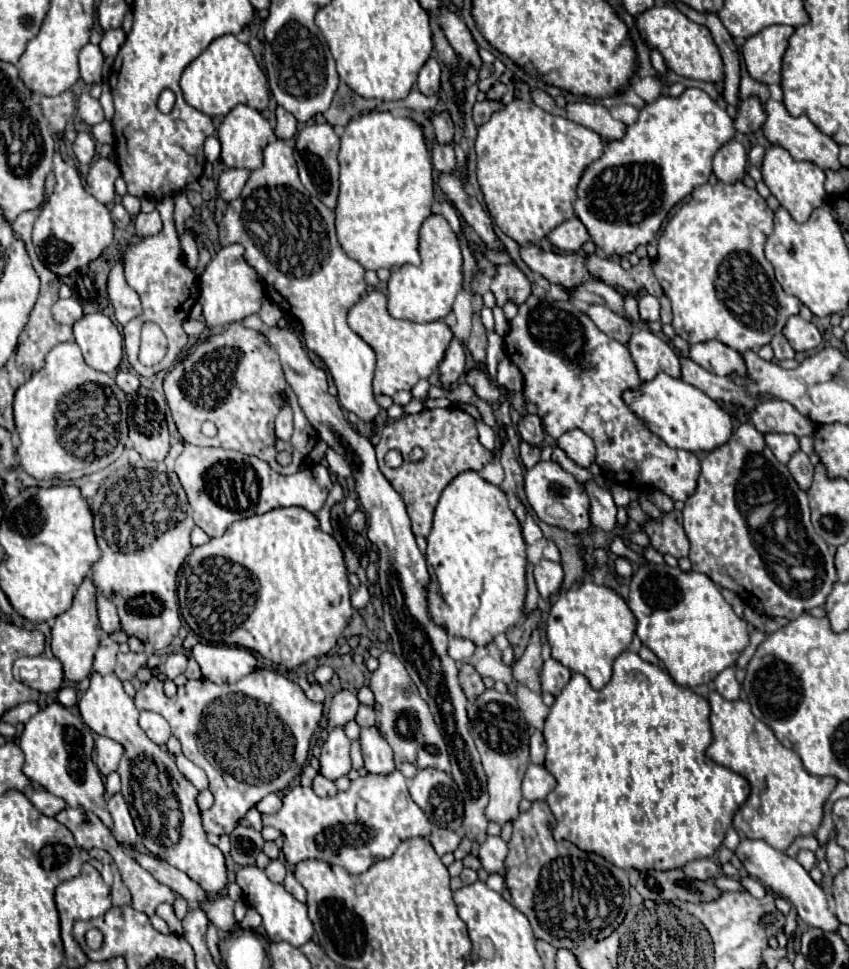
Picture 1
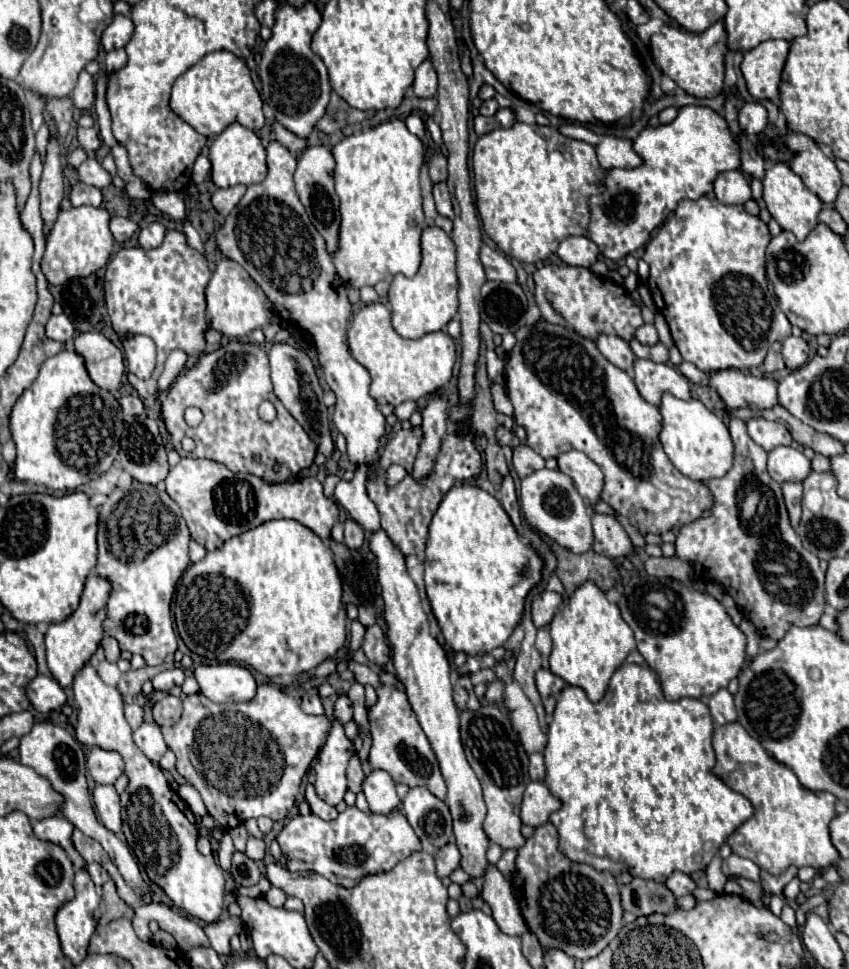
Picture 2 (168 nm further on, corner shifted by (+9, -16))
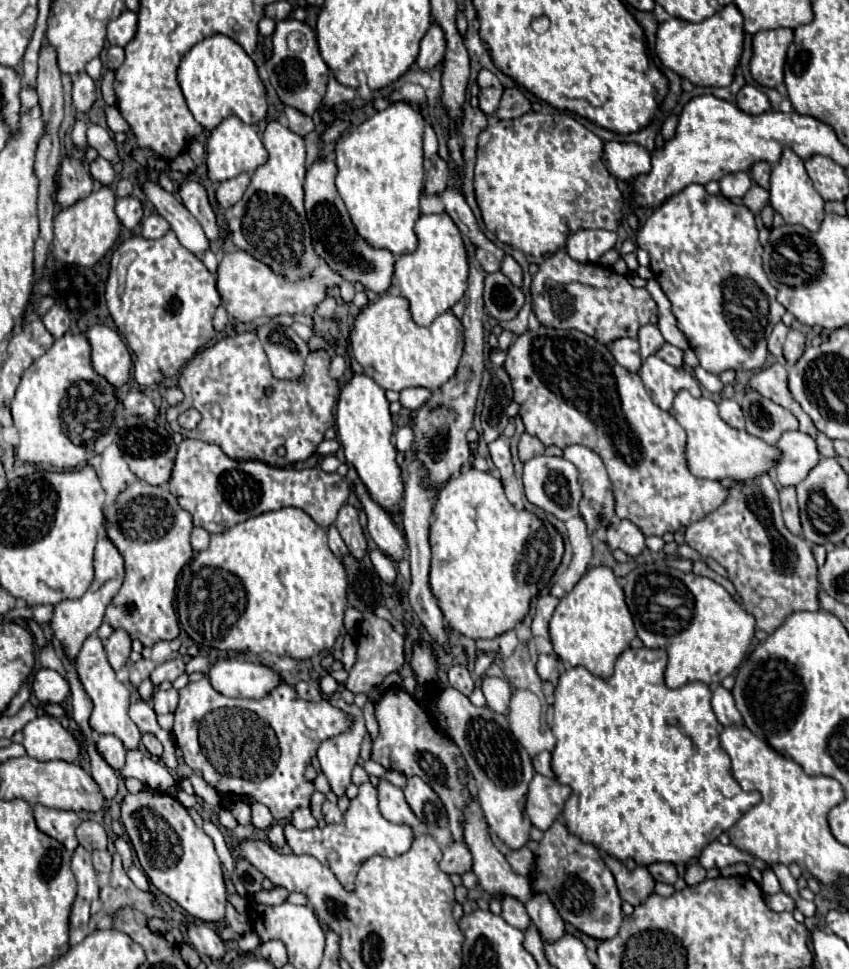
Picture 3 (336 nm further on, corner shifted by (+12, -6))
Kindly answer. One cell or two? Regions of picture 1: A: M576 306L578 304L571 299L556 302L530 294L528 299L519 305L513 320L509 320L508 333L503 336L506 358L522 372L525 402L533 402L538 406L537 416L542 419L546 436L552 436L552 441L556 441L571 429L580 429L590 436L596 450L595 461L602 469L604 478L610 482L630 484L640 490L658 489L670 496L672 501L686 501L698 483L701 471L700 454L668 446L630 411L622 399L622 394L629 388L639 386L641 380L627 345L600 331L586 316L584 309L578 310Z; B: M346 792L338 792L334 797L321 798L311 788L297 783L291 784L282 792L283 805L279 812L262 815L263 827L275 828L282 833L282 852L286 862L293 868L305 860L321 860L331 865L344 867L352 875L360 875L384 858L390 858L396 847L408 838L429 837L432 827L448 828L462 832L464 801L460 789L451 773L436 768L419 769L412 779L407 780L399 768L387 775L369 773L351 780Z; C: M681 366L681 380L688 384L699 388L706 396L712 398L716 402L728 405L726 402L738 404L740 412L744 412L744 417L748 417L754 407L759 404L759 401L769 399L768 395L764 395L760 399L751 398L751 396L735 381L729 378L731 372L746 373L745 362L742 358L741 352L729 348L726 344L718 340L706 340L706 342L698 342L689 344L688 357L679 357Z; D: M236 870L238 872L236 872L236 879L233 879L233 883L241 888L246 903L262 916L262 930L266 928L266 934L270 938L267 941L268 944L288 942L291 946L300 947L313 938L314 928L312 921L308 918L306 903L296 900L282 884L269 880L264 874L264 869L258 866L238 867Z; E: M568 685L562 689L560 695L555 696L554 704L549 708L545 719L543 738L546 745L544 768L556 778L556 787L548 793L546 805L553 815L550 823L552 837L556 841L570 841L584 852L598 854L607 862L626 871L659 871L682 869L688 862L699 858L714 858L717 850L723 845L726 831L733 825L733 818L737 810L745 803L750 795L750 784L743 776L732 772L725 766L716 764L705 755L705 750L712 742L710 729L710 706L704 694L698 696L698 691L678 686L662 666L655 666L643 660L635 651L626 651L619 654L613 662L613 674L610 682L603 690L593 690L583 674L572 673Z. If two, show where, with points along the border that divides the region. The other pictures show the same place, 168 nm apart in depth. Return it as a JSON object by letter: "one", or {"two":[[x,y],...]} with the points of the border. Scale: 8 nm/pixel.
{"A":"one","B":{"two":[[408,780],[407,790],[409,796],[433,826]]},"C":{"two":[[687,357],[713,373],[728,376]]},"D":"one","E":"one"}

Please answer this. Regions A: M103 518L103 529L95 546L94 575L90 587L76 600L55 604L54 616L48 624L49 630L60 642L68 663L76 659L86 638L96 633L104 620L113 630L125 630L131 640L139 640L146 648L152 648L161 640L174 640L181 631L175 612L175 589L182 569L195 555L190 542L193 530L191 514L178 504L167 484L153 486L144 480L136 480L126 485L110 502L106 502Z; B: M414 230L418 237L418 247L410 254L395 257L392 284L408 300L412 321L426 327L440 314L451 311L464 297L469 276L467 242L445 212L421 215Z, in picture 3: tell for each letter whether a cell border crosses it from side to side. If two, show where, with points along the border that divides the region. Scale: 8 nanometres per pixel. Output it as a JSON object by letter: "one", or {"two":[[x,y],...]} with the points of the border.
{"A":{"two":[[102,532],[117,549],[122,558],[124,569],[120,586],[105,607],[104,619]]},"B":"one"}

